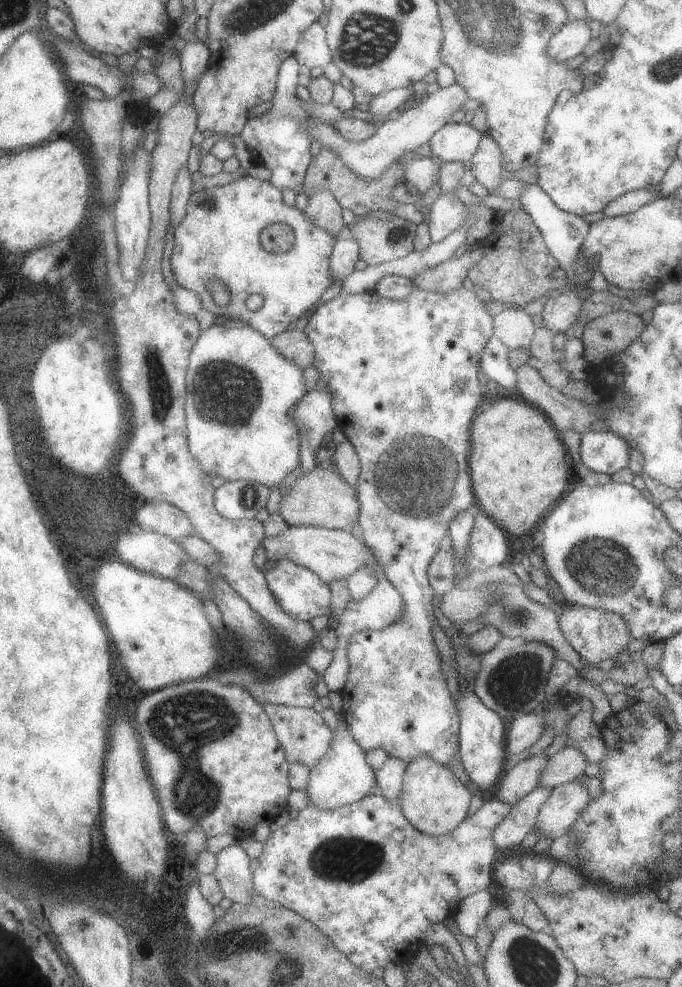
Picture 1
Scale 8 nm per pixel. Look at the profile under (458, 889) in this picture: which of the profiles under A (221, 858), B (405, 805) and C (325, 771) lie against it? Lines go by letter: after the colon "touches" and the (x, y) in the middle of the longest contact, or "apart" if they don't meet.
A: touches (251, 883)
B: touches (421, 831)
C: touches (337, 806)

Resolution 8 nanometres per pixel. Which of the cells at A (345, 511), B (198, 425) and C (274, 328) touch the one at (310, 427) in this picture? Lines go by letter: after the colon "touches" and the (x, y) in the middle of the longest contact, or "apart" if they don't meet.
A: touches (309, 470)
B: touches (295, 425)
C: apart

